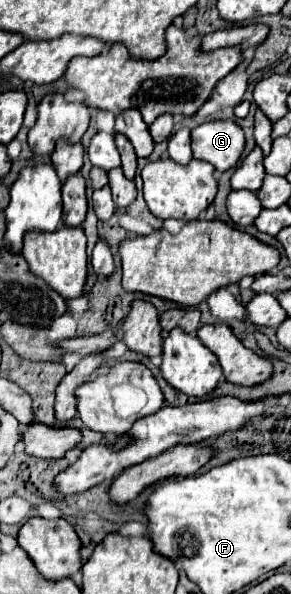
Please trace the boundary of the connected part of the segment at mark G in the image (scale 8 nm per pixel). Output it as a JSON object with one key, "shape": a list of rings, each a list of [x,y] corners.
{"shape":[[[230,119],[206,121],[192,129],[194,159],[212,163],[216,171],[228,171],[236,167],[242,157],[244,143],[244,129]]]}

